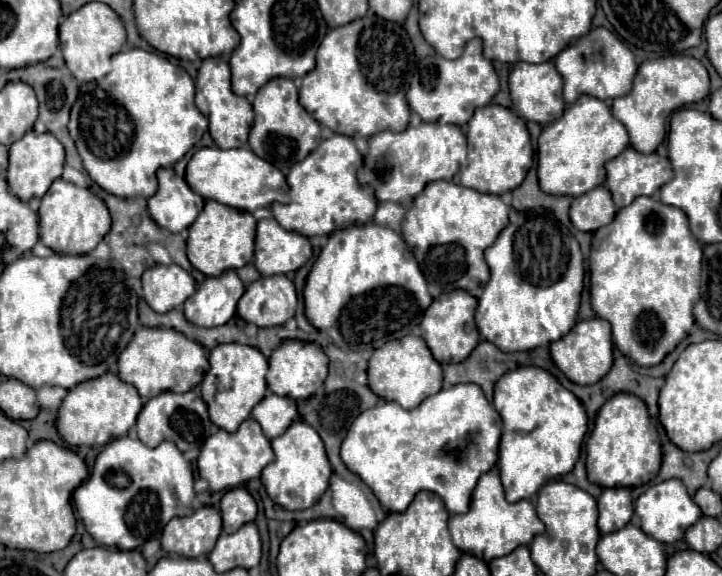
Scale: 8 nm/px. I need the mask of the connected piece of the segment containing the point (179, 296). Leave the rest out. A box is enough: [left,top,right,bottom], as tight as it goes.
[142,264,196,312]

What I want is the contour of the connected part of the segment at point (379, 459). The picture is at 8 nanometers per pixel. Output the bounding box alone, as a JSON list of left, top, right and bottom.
[342,384,502,514]

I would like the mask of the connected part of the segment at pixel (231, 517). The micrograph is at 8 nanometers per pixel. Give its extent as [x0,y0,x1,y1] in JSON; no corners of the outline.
[220,488,256,532]

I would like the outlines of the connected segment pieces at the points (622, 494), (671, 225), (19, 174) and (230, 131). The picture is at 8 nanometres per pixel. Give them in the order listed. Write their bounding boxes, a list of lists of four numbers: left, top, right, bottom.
[[598,488,634,534],[588,196,703,368],[6,130,64,202],[196,58,254,150]]

